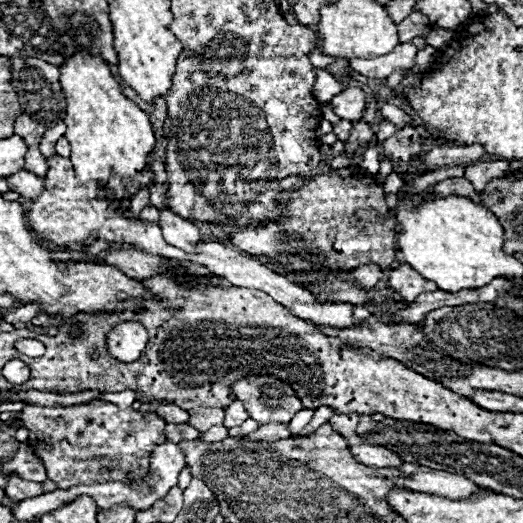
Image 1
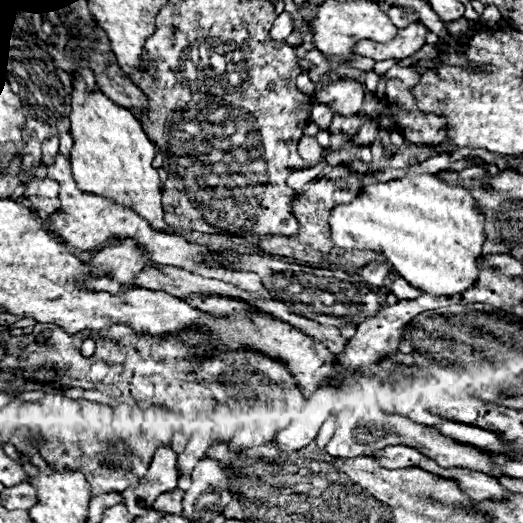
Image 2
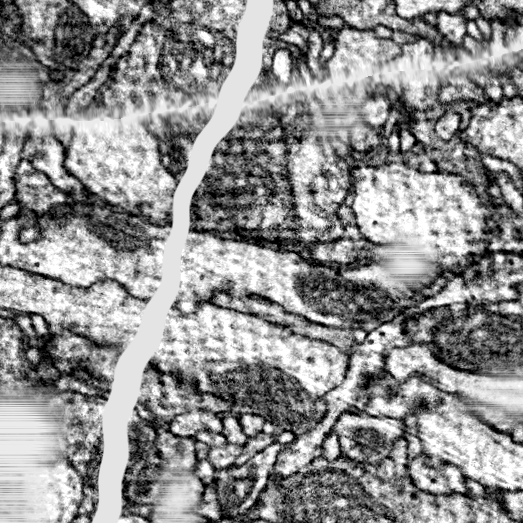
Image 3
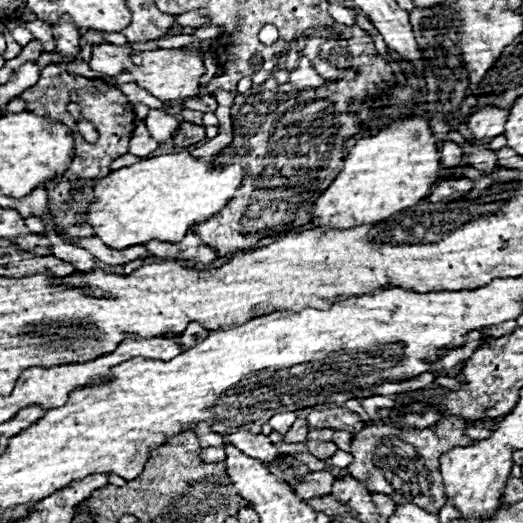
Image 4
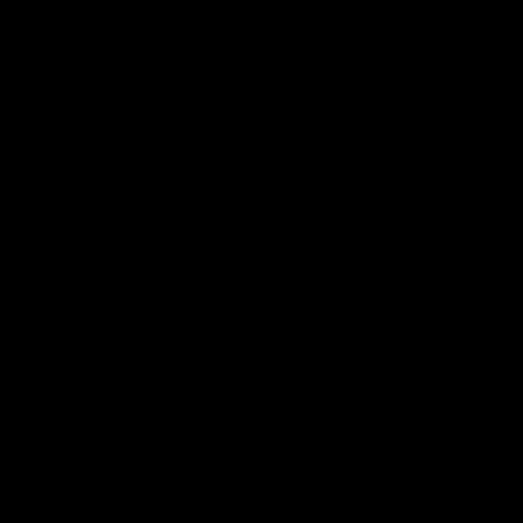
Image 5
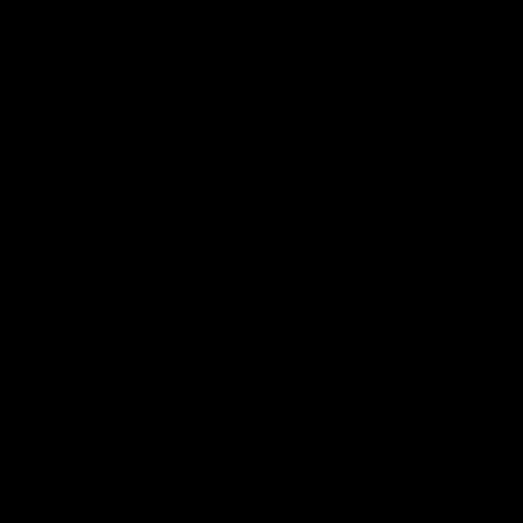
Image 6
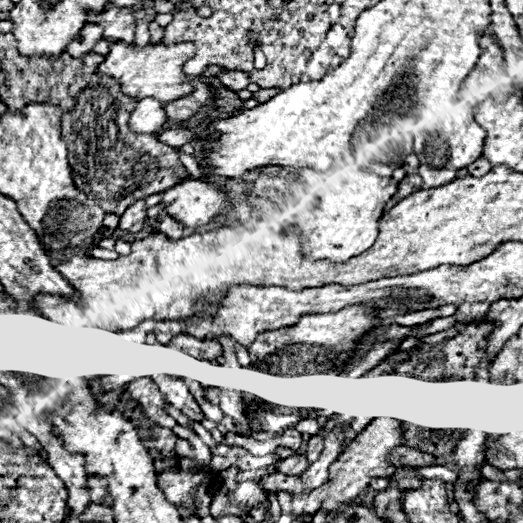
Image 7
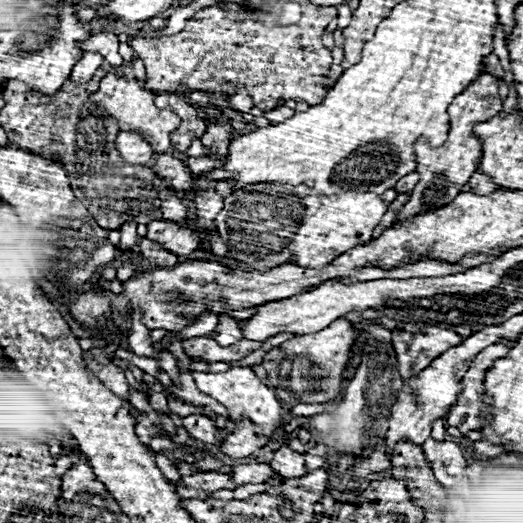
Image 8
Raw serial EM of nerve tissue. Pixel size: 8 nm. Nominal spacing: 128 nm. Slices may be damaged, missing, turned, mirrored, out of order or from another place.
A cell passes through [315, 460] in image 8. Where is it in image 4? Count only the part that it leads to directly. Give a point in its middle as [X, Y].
[342, 419]

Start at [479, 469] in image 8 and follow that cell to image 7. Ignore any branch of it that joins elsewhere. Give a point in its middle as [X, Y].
[431, 472]

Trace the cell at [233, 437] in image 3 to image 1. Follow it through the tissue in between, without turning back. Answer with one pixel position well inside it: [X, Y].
[203, 418]

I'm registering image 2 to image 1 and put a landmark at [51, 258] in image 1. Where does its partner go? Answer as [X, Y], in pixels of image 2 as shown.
[53, 264]

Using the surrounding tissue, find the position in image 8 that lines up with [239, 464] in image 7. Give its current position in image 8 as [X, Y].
[241, 452]

